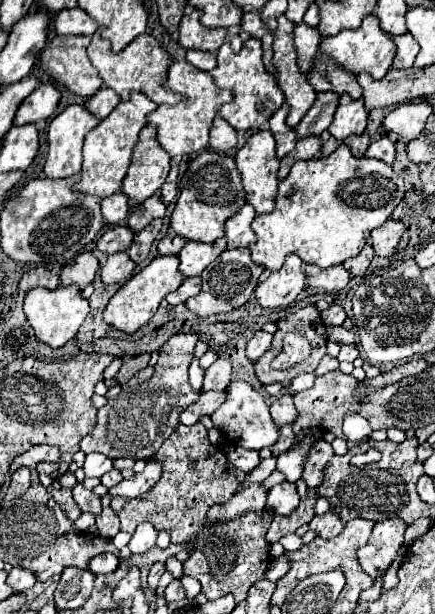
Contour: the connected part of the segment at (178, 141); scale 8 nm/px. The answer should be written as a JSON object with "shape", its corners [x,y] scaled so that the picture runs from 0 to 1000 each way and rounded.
{"shape":[[[398,99],[379,122],[379,142],[421,155],[425,164],[407,171],[366,171],[356,184],[347,181],[338,187],[338,204],[356,207],[356,230],[393,252],[430,252],[430,249],[457,249],[476,243],[480,230],[480,207],[490,191],[499,187],[499,155],[503,142],[494,138],[490,125],[471,116],[457,116],[453,109],[434,106],[430,99]]]}

